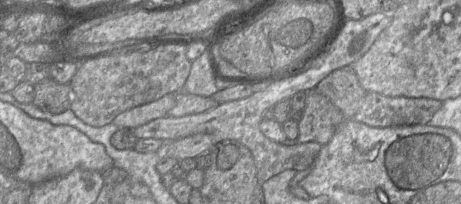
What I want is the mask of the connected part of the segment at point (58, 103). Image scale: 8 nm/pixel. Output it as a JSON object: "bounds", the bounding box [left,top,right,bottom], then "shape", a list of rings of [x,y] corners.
{"bounds":[33,78,72,114],"shape":[[[53,78],[45,79],[34,85],[33,104],[44,112],[59,114],[70,108],[72,88],[69,83],[59,83]]]}

